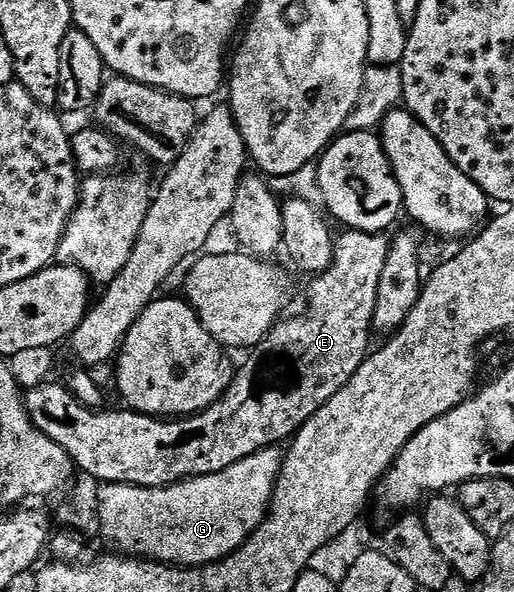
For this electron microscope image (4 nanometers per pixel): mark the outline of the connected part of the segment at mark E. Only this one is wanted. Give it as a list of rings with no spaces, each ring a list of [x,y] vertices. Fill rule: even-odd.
[[[343,230],[334,240],[334,260],[328,270],[322,274],[315,274],[309,281],[310,283],[310,308],[307,309],[306,315],[298,315],[295,319],[283,318],[275,323],[274,328],[266,335],[265,339],[258,344],[256,351],[258,356],[243,369],[237,372],[236,378],[226,388],[226,392],[218,398],[213,405],[197,411],[194,415],[183,415],[181,417],[159,417],[157,415],[143,415],[140,411],[133,409],[121,409],[122,411],[110,411],[111,409],[95,409],[86,407],[77,397],[75,397],[69,386],[53,381],[45,381],[27,390],[24,400],[27,409],[27,415],[31,418],[36,429],[42,434],[46,434],[49,438],[64,448],[70,454],[70,459],[74,462],[75,468],[83,475],[91,475],[98,479],[100,484],[104,483],[123,483],[124,485],[132,485],[133,487],[168,487],[172,483],[181,483],[183,479],[195,479],[196,477],[204,477],[212,473],[220,473],[224,469],[228,469],[228,465],[236,465],[236,461],[244,461],[244,457],[252,457],[252,453],[262,451],[265,447],[285,444],[287,441],[293,440],[294,436],[305,423],[312,418],[318,410],[328,401],[332,401],[332,397],[336,397],[336,393],[340,393],[340,389],[344,389],[344,385],[348,385],[348,381],[352,381],[352,377],[356,373],[356,369],[360,369],[360,365],[365,361],[367,355],[372,350],[370,344],[370,331],[375,330],[374,314],[376,313],[376,293],[380,293],[380,277],[384,274],[384,261],[388,261],[388,253],[390,252],[391,240],[385,234],[375,233],[373,231],[351,231]]]

